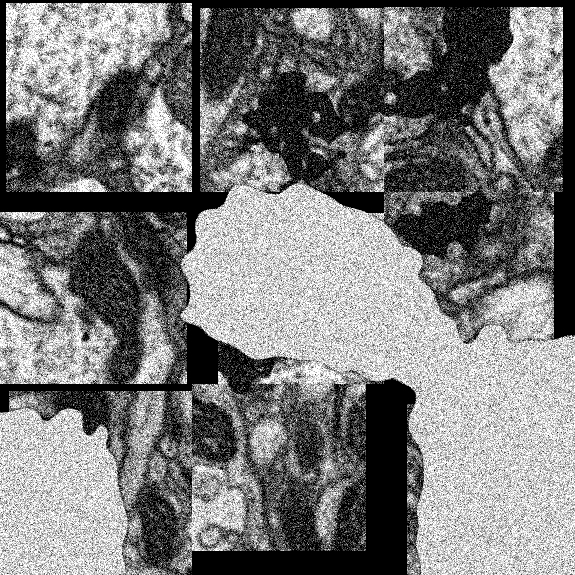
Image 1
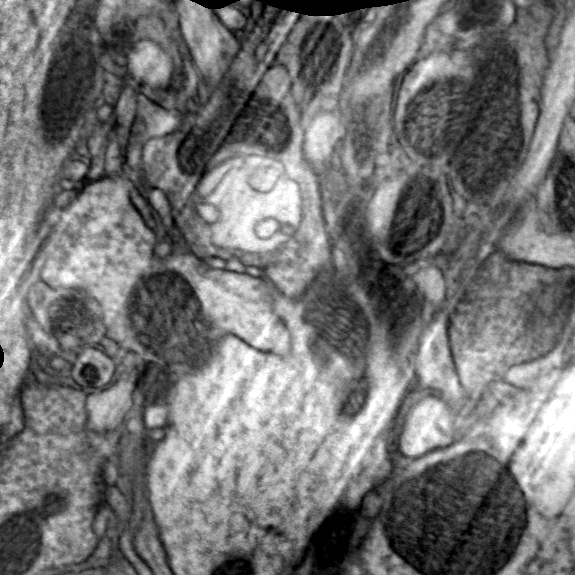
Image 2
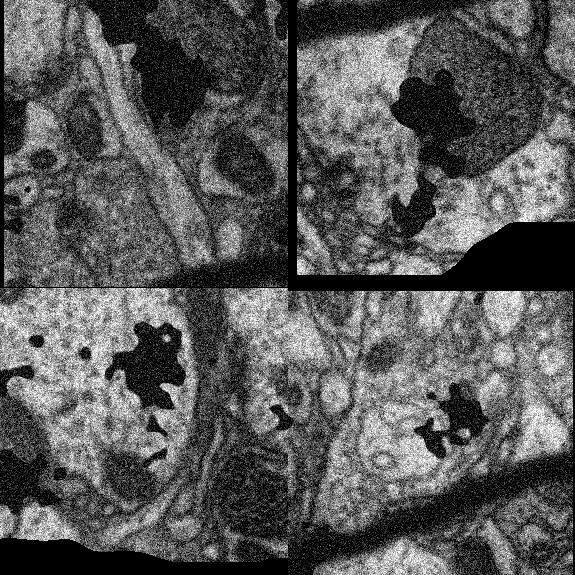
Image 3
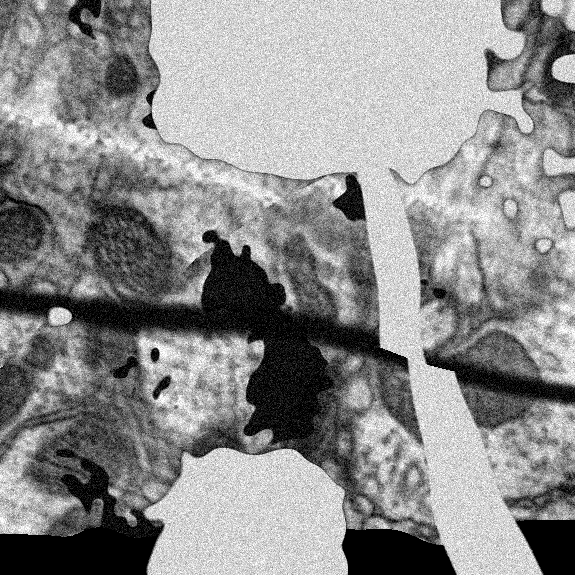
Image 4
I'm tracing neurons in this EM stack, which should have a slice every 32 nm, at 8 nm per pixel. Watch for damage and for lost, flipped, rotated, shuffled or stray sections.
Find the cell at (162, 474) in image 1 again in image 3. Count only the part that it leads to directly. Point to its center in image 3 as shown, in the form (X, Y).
(90, 77)

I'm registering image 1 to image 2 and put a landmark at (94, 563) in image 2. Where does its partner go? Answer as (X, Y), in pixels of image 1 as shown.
(432, 138)

